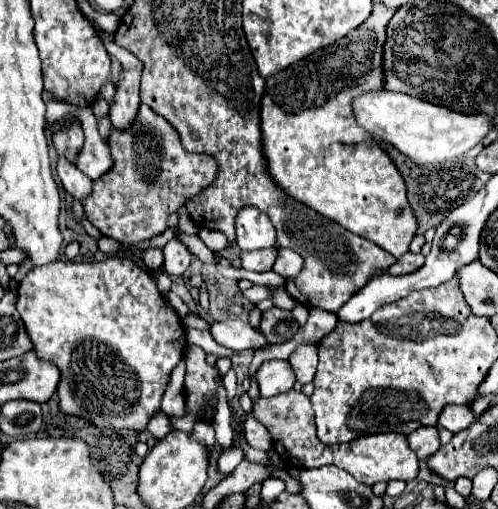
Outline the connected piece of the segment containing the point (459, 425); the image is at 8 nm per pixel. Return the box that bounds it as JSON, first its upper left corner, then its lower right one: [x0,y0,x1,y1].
[438,405,474,433]

